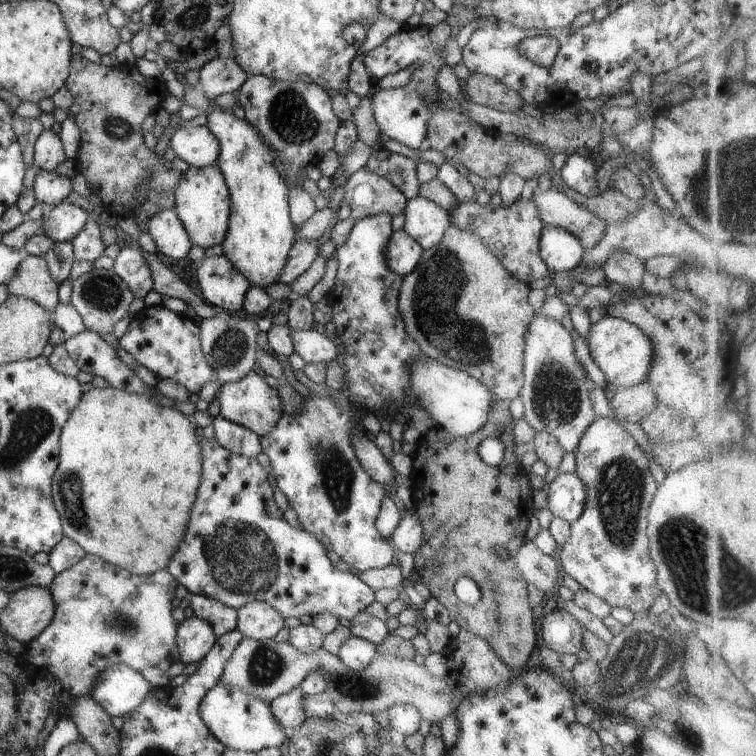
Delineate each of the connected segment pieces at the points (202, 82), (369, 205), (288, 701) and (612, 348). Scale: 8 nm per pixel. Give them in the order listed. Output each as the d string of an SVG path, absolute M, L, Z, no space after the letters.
M217 56L198 71L198 87L205 96L215 99L220 94L236 92L249 77L245 70L233 59Z
M366 167L353 172L344 185L344 201L351 208L351 216L358 220L373 214L400 214L408 198L387 178L369 171Z
M296 688L288 694L275 698L269 704L273 716L279 722L279 726L286 731L286 734L290 734L306 720L303 711L304 697L304 694L299 692L299 688Z
M605 315L591 323L587 342L590 356L605 374L606 382L617 387L628 388L647 380L653 359L653 344L645 332L622 317Z

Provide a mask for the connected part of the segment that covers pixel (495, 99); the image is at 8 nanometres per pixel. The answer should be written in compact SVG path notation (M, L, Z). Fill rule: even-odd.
M472 73L462 88L466 99L503 113L518 113L526 104L515 90L488 75Z

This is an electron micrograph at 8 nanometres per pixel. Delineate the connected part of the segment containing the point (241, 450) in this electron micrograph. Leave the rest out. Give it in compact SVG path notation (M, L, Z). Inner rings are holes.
M218 415L213 417L212 428L215 432L215 441L234 455L257 457L263 452L260 437L245 426Z

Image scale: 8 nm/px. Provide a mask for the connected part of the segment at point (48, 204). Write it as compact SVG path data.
M40 170L33 184L36 202L42 202L46 208L51 208L66 201L73 191L71 179L56 172Z

